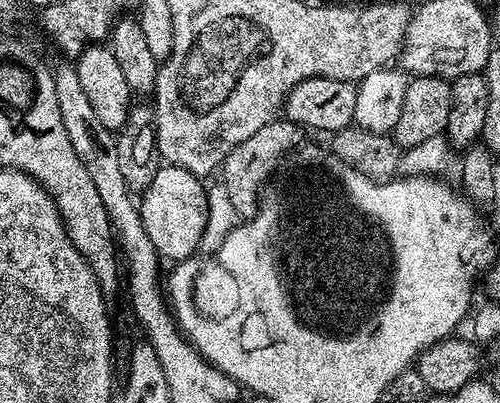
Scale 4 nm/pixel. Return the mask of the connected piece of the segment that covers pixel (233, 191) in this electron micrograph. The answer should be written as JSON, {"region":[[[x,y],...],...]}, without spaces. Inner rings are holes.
{"region":[[[275,119],[260,127],[256,135],[244,139],[244,143],[232,147],[232,151],[226,156],[228,169],[220,169],[220,182],[227,188],[239,218],[250,219],[257,212],[260,194],[266,183],[271,180],[272,174],[279,168],[278,160],[284,155],[286,157],[302,136],[304,133],[299,126],[285,119]]]}

